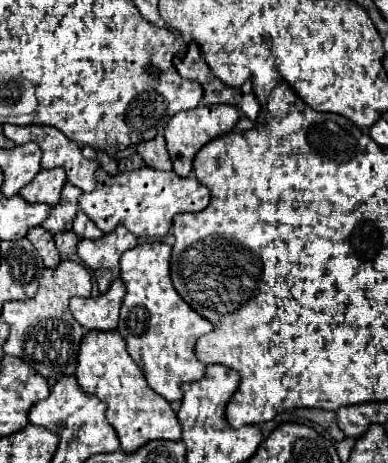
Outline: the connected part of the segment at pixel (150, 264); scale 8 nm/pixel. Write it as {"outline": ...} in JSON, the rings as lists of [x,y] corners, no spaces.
{"outline":[[[155,240],[139,244],[121,256],[121,280],[127,294],[121,304],[119,334],[127,342],[127,352],[143,370],[151,390],[161,394],[165,400],[181,400],[181,384],[195,382],[203,376],[205,364],[195,356],[195,342],[199,336],[211,332],[209,320],[199,316],[185,304],[177,294],[169,276],[171,246]]]}

